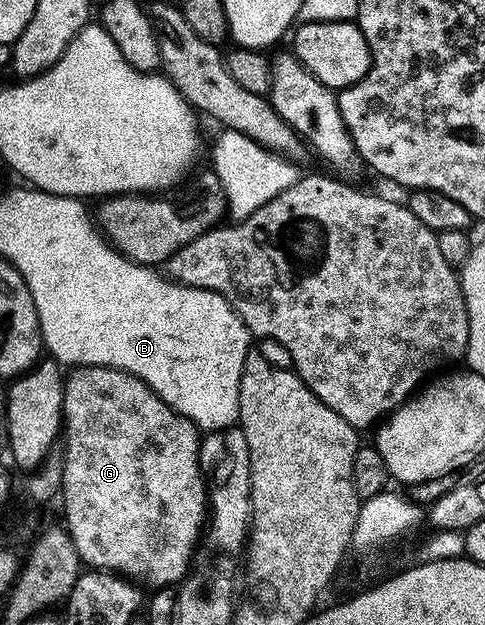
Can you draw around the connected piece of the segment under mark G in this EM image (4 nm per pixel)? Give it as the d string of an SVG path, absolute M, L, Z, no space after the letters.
M76 366L67 373L64 382L64 418L62 421L62 455L64 469L60 483L59 499L64 499L63 523L73 539L74 546L81 561L89 569L115 572L125 578L141 576L149 580L153 589L159 590L169 586L179 585L188 574L190 563L194 558L194 549L202 536L202 529L206 524L206 509L208 507L208 493L206 491L206 476L199 462L199 448L202 433L194 422L190 422L182 414L174 411L169 404L162 402L156 393L146 386L134 374L124 372L121 368L85 368Z

